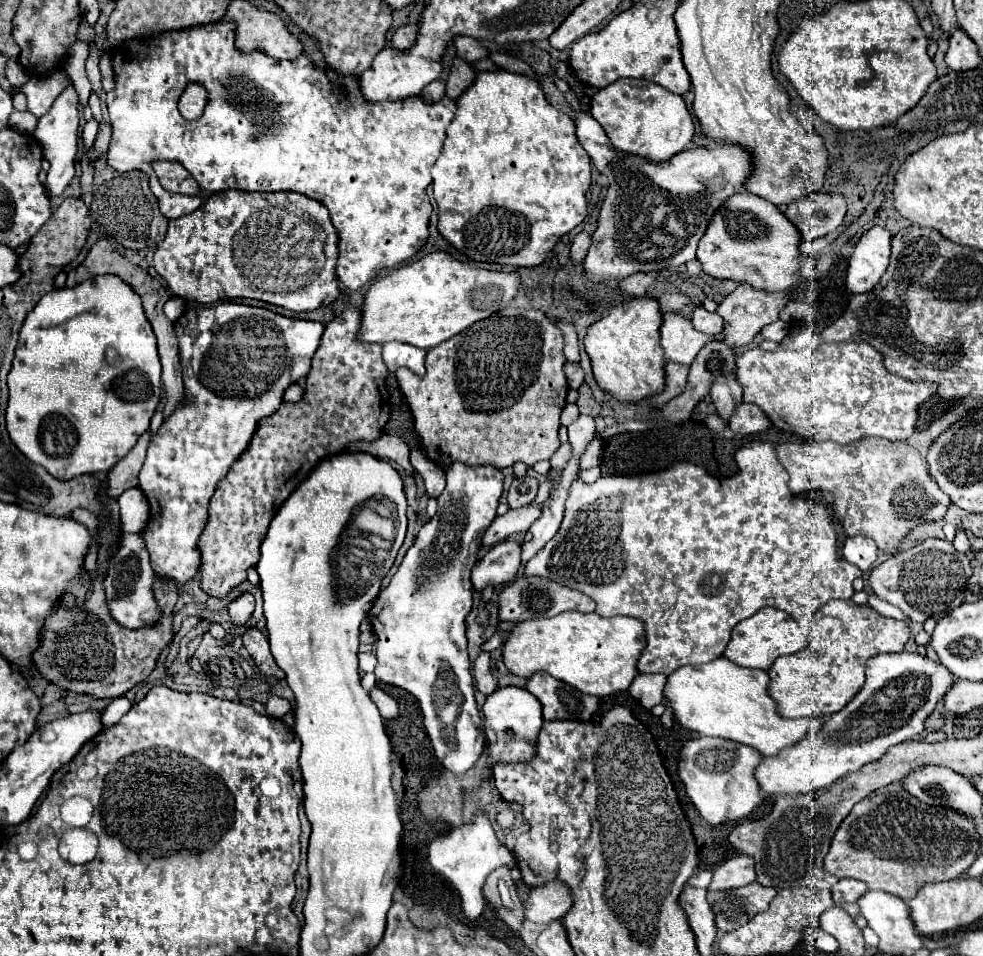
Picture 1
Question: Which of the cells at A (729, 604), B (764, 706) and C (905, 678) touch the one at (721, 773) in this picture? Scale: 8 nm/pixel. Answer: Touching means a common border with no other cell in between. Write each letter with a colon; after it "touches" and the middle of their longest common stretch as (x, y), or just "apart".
A: apart
B: touches (733, 740)
C: touches (757, 779)

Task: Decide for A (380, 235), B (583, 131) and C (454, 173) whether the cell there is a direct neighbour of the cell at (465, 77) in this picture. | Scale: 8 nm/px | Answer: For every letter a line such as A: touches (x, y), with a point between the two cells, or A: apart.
A: touches (450, 97)
B: apart
C: touches (469, 86)

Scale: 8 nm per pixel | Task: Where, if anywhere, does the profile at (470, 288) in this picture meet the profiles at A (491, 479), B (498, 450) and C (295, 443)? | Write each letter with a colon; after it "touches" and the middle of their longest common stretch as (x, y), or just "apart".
A: apart
B: touches (468, 327)
C: touches (358, 330)

